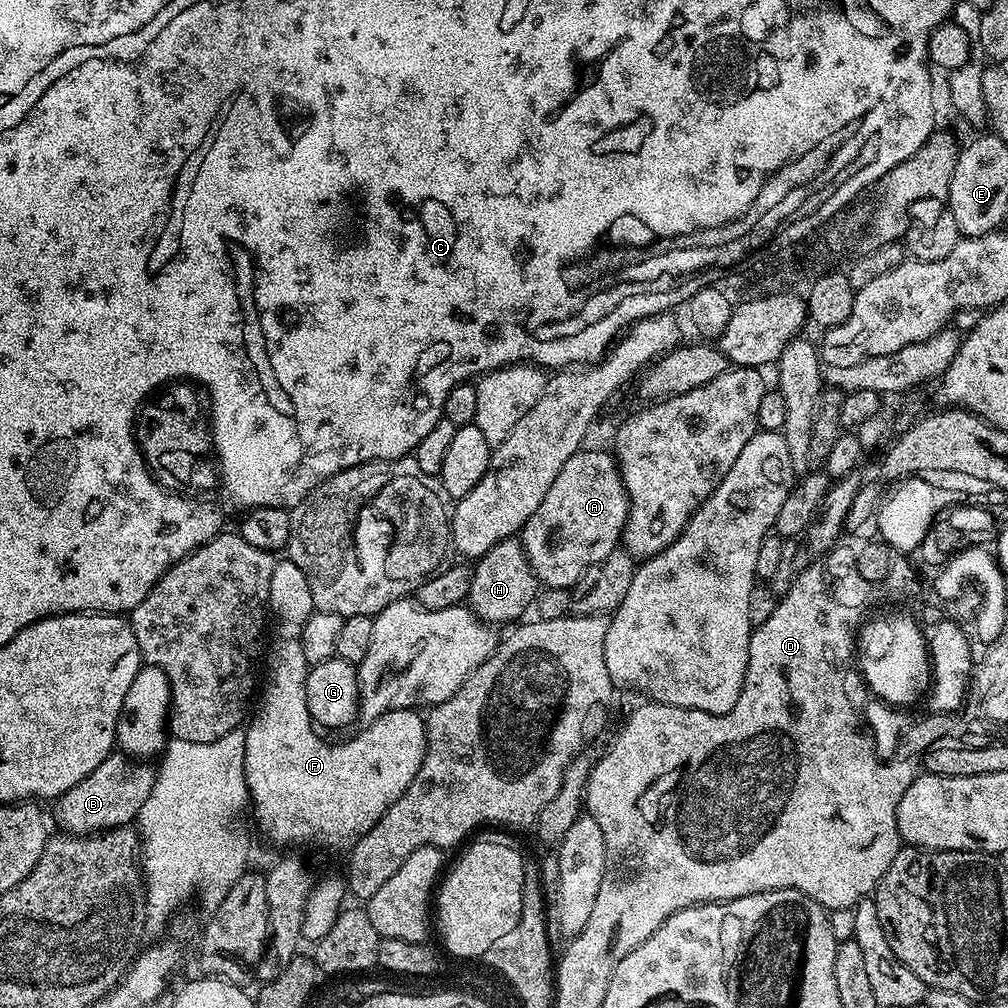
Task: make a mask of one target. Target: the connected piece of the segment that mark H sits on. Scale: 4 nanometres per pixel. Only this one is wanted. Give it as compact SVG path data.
M513 538L500 540L494 546L490 546L490 550L486 550L486 554L475 561L466 604L472 609L472 613L486 624L511 625L523 617L520 615L527 608L529 611L535 605L537 595L538 581L526 558L524 546L519 539Z

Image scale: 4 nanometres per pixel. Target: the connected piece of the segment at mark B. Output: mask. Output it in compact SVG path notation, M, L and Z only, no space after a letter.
M119 750L113 751L93 772L86 774L78 786L56 797L56 824L60 827L57 829L69 836L94 836L97 832L131 825L140 815L142 802L146 802L150 790L154 790L157 769L148 764L151 763L141 762Z

